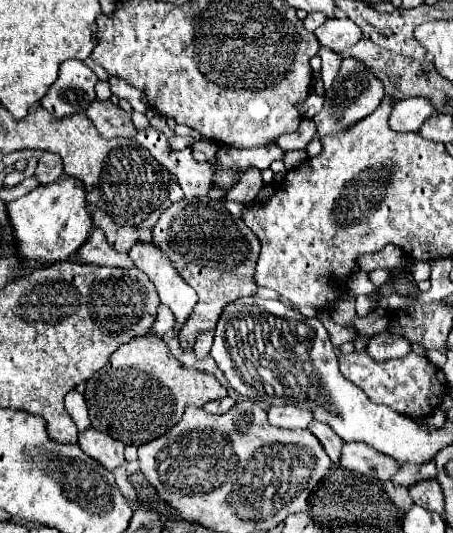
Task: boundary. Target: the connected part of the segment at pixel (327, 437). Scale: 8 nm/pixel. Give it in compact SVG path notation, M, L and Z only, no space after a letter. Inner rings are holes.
M313 420L313 424L309 424L307 430L319 438L319 442L323 444L325 452L329 454L329 458L337 464L337 462L339 462L339 456L341 456L343 440L341 440L341 438L339 438L339 436L337 436L329 426L327 426L327 424L317 422L317 420Z

